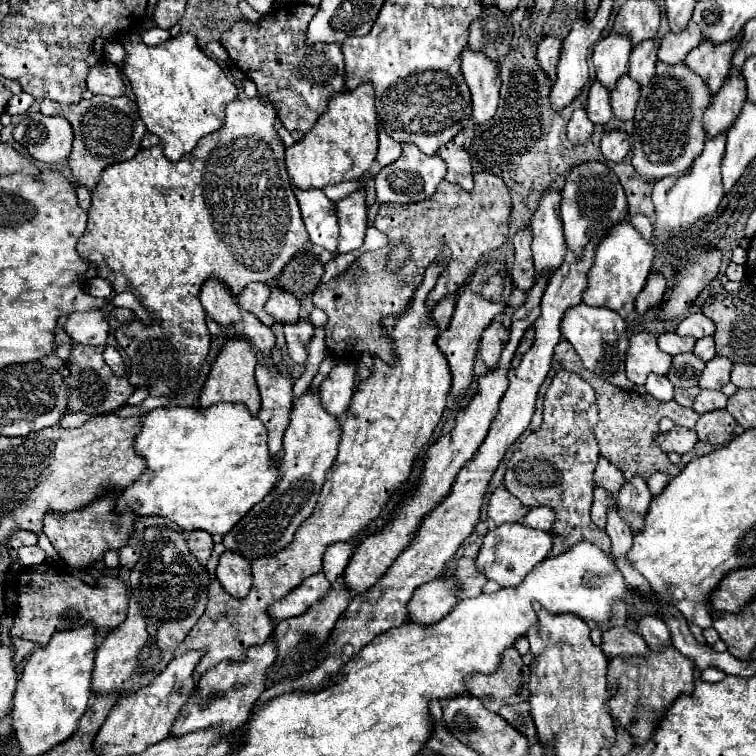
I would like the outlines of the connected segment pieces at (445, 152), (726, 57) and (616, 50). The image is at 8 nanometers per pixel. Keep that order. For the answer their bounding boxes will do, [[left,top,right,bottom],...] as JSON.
[[438,141,472,191],[684,31,742,95],[592,35,632,91]]

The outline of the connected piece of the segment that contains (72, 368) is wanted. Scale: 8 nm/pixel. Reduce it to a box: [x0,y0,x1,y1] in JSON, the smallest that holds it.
[64,347,134,415]

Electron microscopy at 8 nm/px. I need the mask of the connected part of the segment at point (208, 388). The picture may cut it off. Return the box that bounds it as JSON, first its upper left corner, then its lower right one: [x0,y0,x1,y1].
[200,339,260,413]

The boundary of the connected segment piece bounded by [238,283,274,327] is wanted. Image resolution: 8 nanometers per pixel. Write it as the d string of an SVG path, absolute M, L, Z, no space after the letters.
M250 283L238 295L238 305L242 309L246 309L246 311L252 311L262 323L266 323L268 327L272 327L274 325L274 319L272 319L272 315L268 315L264 311L266 299L268 299L268 287L264 283Z

